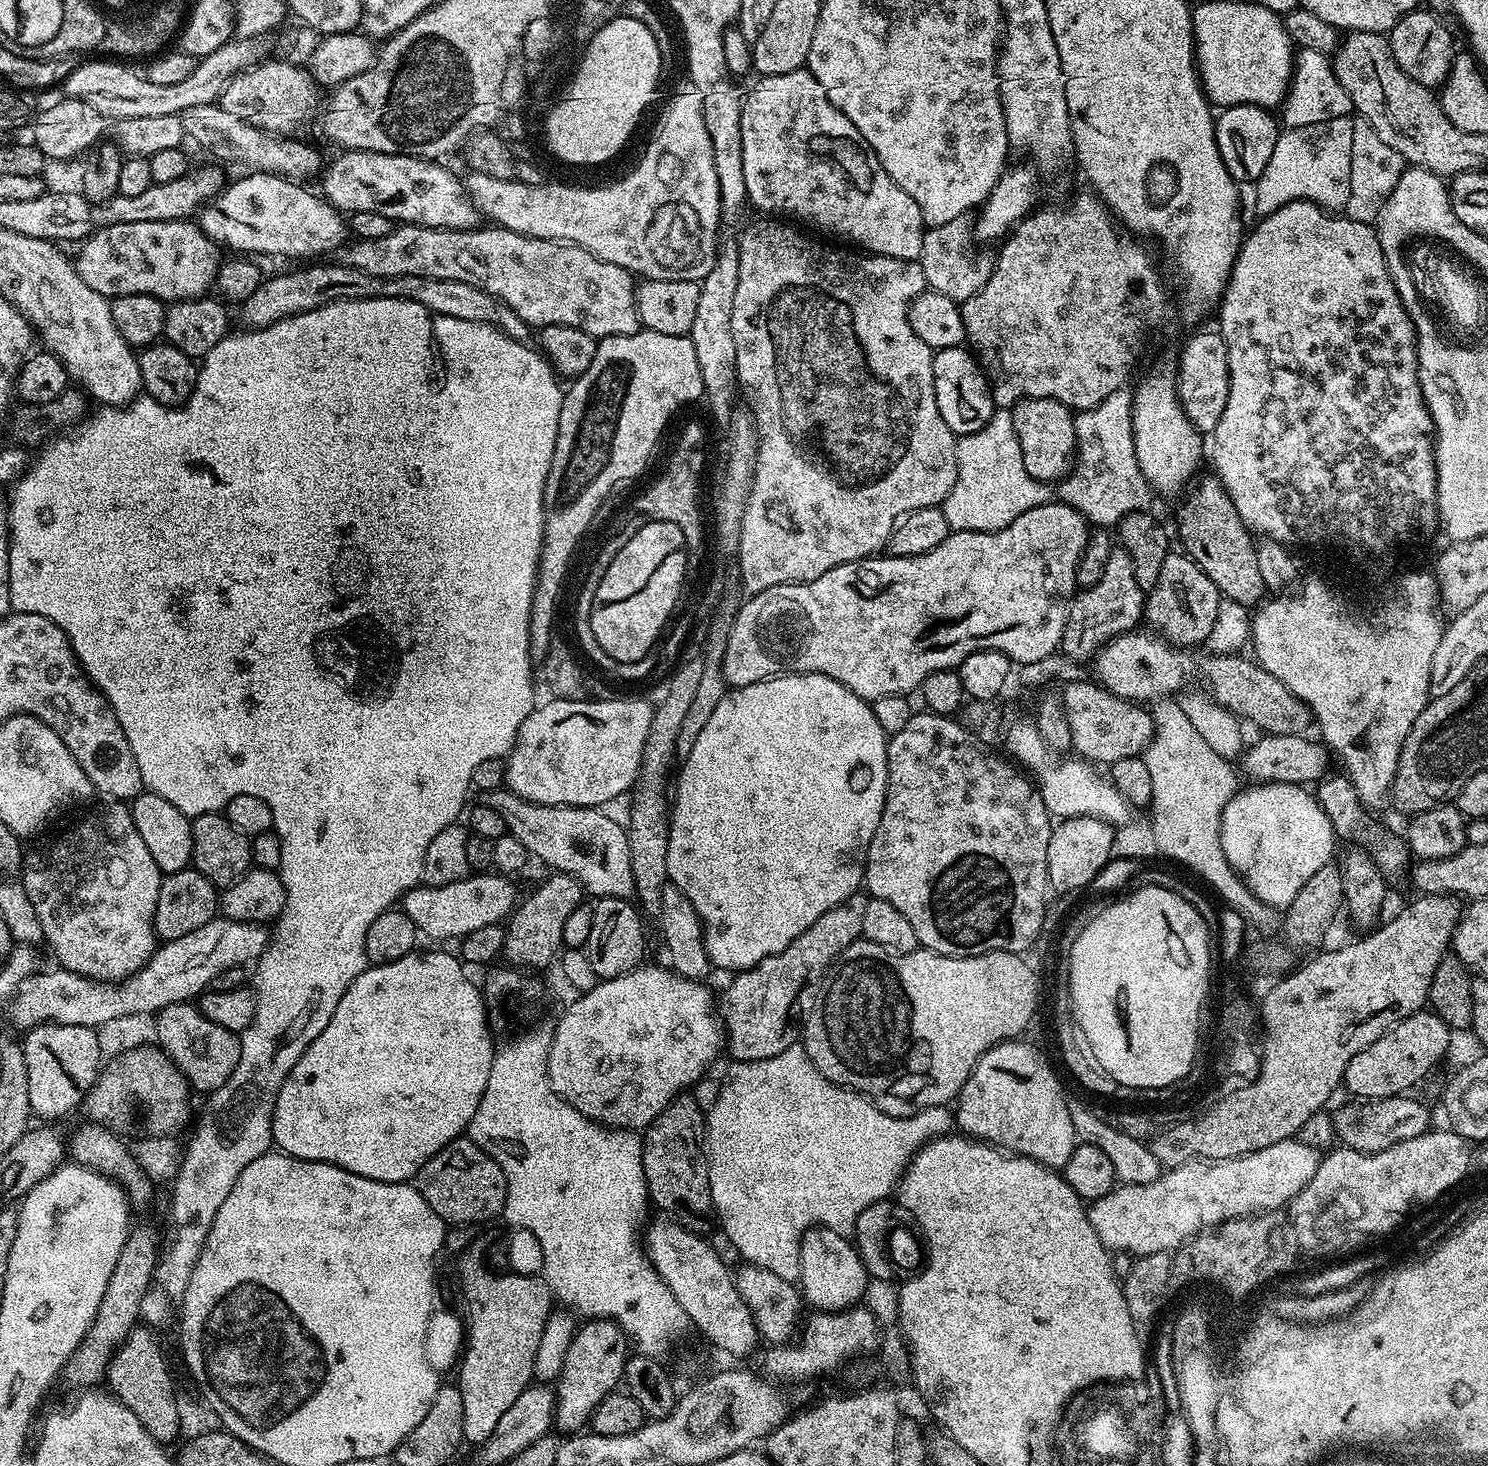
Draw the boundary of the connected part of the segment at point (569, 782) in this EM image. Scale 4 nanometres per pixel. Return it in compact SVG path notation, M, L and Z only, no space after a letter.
M585 698L580 701L564 701L557 699L549 699L549 704L541 703L539 706L533 707L532 713L526 718L526 722L522 722L522 726L516 735L516 741L512 747L512 751L506 757L504 765L504 784L507 789L512 791L518 798L525 799L526 802L545 804L552 807L588 807L597 808L606 806L611 800L616 800L620 795L627 793L629 789L635 785L636 775L642 766L642 752L646 746L646 738L650 734L650 722L652 721L653 705L647 704L644 700L618 700L611 698L608 700L597 700L593 698Z

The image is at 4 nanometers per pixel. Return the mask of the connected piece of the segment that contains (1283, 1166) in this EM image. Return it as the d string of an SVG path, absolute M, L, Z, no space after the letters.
M1299 1138L1283 1140L1282 1142L1274 1142L1274 1146L1266 1146L1262 1150L1254 1150L1246 1156L1239 1156L1234 1160L1189 1160L1187 1164L1179 1164L1177 1168L1167 1169L1156 1180L1149 1184L1123 1184L1113 1188L1110 1194L1106 1194L1102 1198L1091 1201L1090 1207L1087 1209L1090 1222L1094 1226L1094 1230L1098 1234L1098 1238L1104 1244L1105 1248L1113 1253L1130 1252L1133 1257L1145 1256L1146 1254L1154 1254L1155 1252L1171 1253L1173 1250L1179 1249L1188 1243L1194 1236L1199 1236L1205 1230L1215 1229L1217 1225L1226 1223L1227 1220L1238 1219L1242 1216L1250 1216L1257 1213L1275 1213L1280 1207L1291 1205L1296 1199L1298 1193L1304 1189L1306 1182L1310 1182L1310 1178L1314 1178L1314 1174L1318 1170L1321 1153L1313 1148L1311 1144L1304 1144Z

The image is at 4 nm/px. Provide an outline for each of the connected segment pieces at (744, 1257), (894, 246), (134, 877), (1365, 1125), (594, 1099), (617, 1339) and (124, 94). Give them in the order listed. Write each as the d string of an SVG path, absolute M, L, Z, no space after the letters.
M793 1046L782 1050L782 1054L774 1054L774 1058L765 1060L741 1060L736 1069L728 1076L720 1097L712 1104L712 1109L706 1112L706 1151L708 1153L708 1177L712 1191L712 1207L715 1219L720 1219L728 1240L740 1251L740 1260L762 1266L766 1270L778 1274L778 1278L796 1282L800 1279L800 1243L808 1229L817 1226L829 1228L838 1234L848 1236L855 1233L858 1214L866 1210L866 1206L874 1206L874 1202L888 1200L897 1191L900 1177L908 1168L908 1163L916 1157L916 1153L930 1140L947 1136L954 1128L954 1112L951 1107L941 1106L929 1108L916 1113L915 1116L891 1116L886 1114L867 1096L854 1092L839 1084L831 1084L821 1072L810 1062L806 1050L802 1046Z
M802 67L790 74L774 74L773 76L757 79L756 89L749 96L747 93L743 97L742 170L746 170L748 204L751 207L756 207L760 211L757 213L760 214L775 214L780 218L788 218L788 215L792 215L793 218L791 217L791 219L793 221L801 220L801 222L796 222L799 222L801 225L809 224L810 227L817 228L820 232L829 232L830 235L837 236L840 240L845 240L845 242L840 241L845 245L855 246L857 249L863 250L865 253L873 256L919 260L922 254L926 225L922 218L922 210L918 210L918 202L914 202L914 198L910 198L910 194L906 194L906 190L902 190L902 186L898 186L898 182L894 182L894 178L890 178L890 174L886 174L886 170L878 162L876 151L868 145L866 138L862 138L858 126L854 126L854 122L850 122L847 111L830 99L829 89L827 92L820 85L819 78L814 73L808 71L807 67Z
M104 802L101 808L93 810L89 816L84 816L69 832L64 832L41 856L32 856L23 861L22 883L26 890L26 898L30 898L30 903L34 906L34 911L38 914L38 922L42 922L43 943L52 947L52 952L56 955L55 963L61 968L74 974L88 976L91 980L107 980L109 982L119 982L128 976L133 976L138 969L150 959L153 952L158 947L158 937L156 934L156 907L158 906L158 894L160 893L160 881L162 873L150 855L150 850L146 847L146 842L142 842L142 834L138 834L138 826L134 826L132 809L124 802Z
M1411 1095L1388 1096L1386 1099L1363 1103L1362 1108L1344 1108L1333 1115L1333 1131L1347 1148L1359 1152L1381 1152L1398 1141L1420 1136L1428 1130L1430 1114L1427 1108Z
M641 966L622 974L618 978L600 980L588 992L580 992L577 1000L565 1010L557 1022L556 1028L552 1032L552 1045L548 1051L548 1081L563 1100L568 1101L570 1106L574 1106L584 1116L595 1120L597 1124L603 1124L610 1128L626 1128L629 1130L644 1130L652 1124L662 1110L675 1096L681 1095L712 1063L716 1060L716 1055L722 1052L722 1045L726 1036L722 1031L722 1021L718 1015L717 1005L712 1004L712 992L707 988L707 983L698 980L687 980L685 976L679 976L672 971L671 967L647 968Z
M585 1319L576 1329L574 1342L570 1342L570 1350L566 1353L566 1362L560 1371L560 1378L554 1384L556 1394L555 1427L561 1428L564 1434L579 1433L583 1429L580 1427L583 1424L585 1427L591 1421L592 1411L599 1406L602 1398L606 1398L612 1392L617 1391L618 1385L623 1381L624 1364L628 1361L629 1355L630 1341L624 1335L624 1331L616 1325L615 1320Z
M234 38L227 44L218 46L214 54L197 59L193 73L184 81L173 82L170 86L158 86L158 82L150 82L143 71L135 72L124 65L127 63L116 58L99 58L100 60L92 60L89 64L77 63L62 82L63 95L94 106L94 110L112 122L126 118L155 118L165 114L179 116L192 106L217 103L222 90L226 90L228 81L265 59L266 53L260 44L259 39Z

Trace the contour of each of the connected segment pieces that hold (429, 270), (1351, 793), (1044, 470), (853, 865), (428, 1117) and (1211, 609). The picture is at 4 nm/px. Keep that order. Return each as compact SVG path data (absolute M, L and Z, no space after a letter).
M400 224L399 226L393 227L392 232L386 234L386 238L356 240L355 242L349 243L343 249L342 260L343 263L348 264L352 268L366 270L366 274L385 276L386 278L394 278L395 276L429 276L430 278L450 278L454 282L470 282L470 286L478 286L478 290L486 290L490 294L494 294L502 302L506 302L506 306L510 306L510 310L514 310L514 314L518 314L518 318L525 320L529 326L543 326L545 324L574 326L575 328L586 330L586 334L597 338L625 336L626 334L634 334L635 332L641 331L642 325L636 313L637 281L634 279L633 273L629 272L627 268L614 266L610 262L600 260L592 252L578 247L577 244L543 240L542 238L534 238L533 236L523 236L522 234L511 232L499 226L487 227L477 226L475 228L467 228L463 232L462 230L454 230L453 228L427 228L421 224Z
M1344 774L1329 775L1327 778L1319 781L1315 785L1314 795L1324 808L1324 813L1330 818L1332 823L1332 831L1337 837L1340 836L1344 840L1357 840L1355 842L1361 849L1371 856L1371 860L1376 864L1384 879L1388 882L1393 882L1400 875L1407 873L1410 868L1410 853L1408 845L1403 839L1400 840L1392 832L1387 832L1380 824L1371 825L1368 822L1369 813L1361 804L1355 788L1349 782L1349 779Z
M1030 398L1018 401L1011 409L1011 414L1014 430L1018 434L1018 446L1022 446L1022 462L1026 462L1026 474L1041 482L1059 482L1069 475L1076 454L1073 409L1054 398Z
M798 672L786 676L775 676L750 686L725 691L722 702L718 702L714 714L706 722L706 727L698 733L690 754L683 757L680 777L676 780L676 801L670 804L668 821L668 849L666 850L666 870L668 879L694 906L704 927L704 945L708 959L720 968L733 968L739 974L745 968L752 968L758 962L786 950L798 934L810 930L826 910L838 906L846 898L857 895L864 883L864 866L868 862L870 842L888 793L888 742L878 718L874 718L871 703L854 694L842 682L821 672Z
M413 950L407 956L398 958L398 962L371 965L358 974L358 978L352 979L344 989L342 1002L338 1002L338 1010L334 1010L334 1018L326 1022L326 1030L310 1042L302 1058L298 1058L294 1070L290 1070L286 1082L282 1082L272 1107L272 1142L285 1156L333 1164L350 1174L378 1182L402 1184L416 1177L421 1166L441 1152L450 1141L465 1135L468 1124L474 1118L474 1110L478 1110L478 1102L482 1102L498 1048L492 1045L494 1032L488 1023L488 1009L481 989L464 973L465 965L453 953L452 957L448 952L420 951Z
M1172 550L1162 562L1158 582L1146 593L1144 620L1152 623L1149 624L1151 631L1163 636L1169 644L1181 650L1192 650L1195 644L1203 645L1207 641L1221 599L1218 586L1210 582L1195 561L1183 551Z

